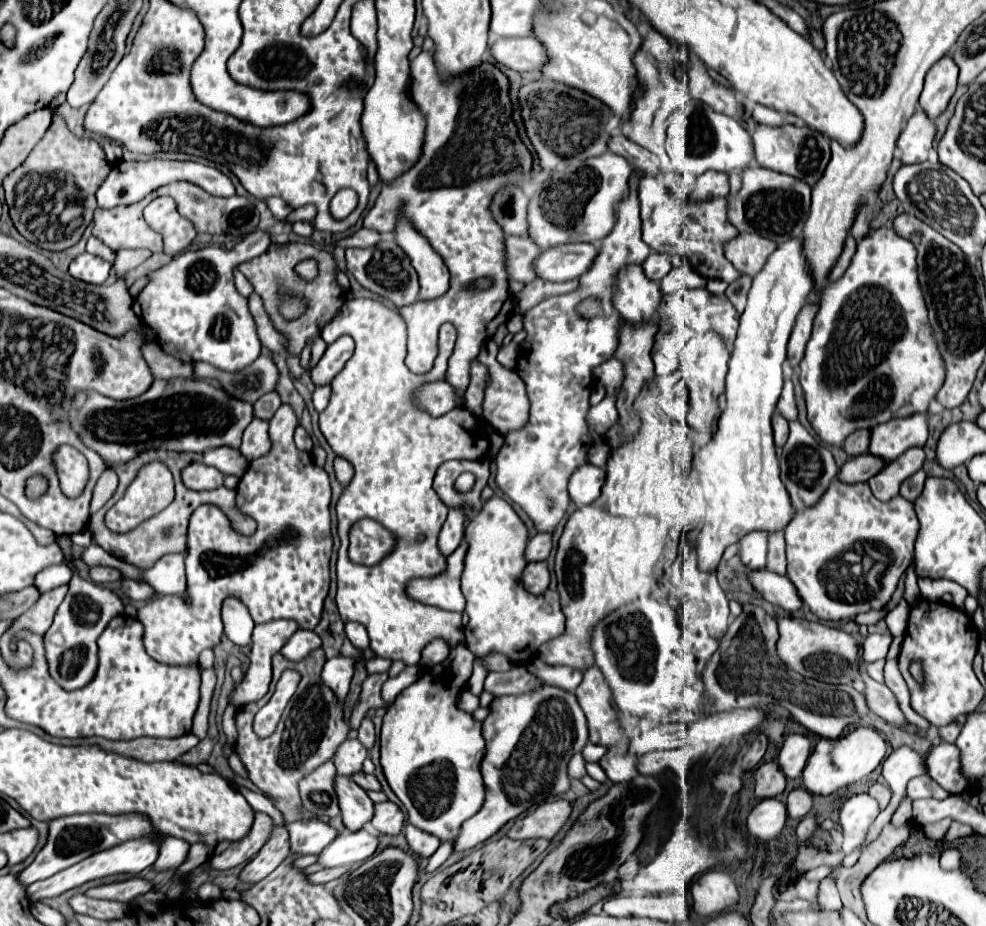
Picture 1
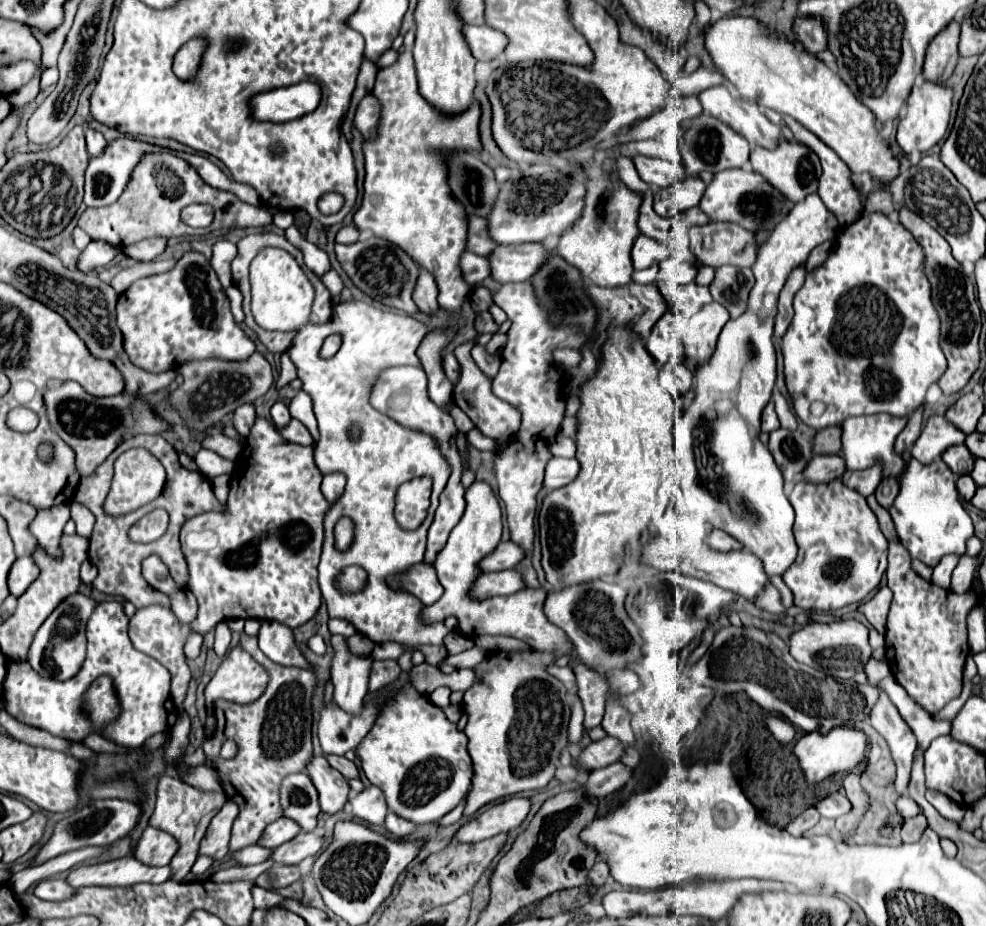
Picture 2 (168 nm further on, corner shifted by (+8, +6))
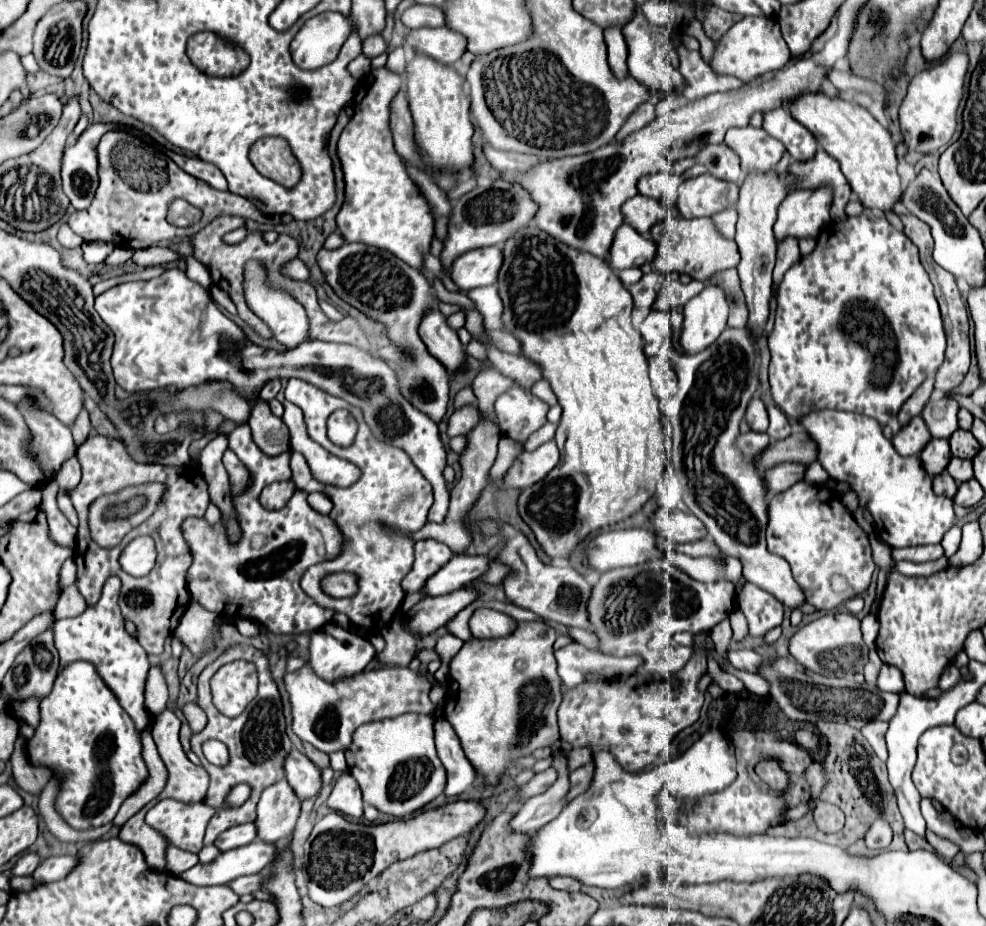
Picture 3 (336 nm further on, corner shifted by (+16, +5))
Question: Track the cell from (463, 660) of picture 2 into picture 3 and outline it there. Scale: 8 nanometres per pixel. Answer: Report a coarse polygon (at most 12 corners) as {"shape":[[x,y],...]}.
{"shape":[[402,666],[326,682],[286,672],[294,734],[326,754],[366,722],[430,714]]}

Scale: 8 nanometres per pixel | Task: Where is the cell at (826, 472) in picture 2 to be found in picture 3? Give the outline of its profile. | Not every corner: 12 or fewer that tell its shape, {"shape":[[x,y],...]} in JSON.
{"shape":[[780,464],[766,470],[768,494],[800,482],[806,466]]}

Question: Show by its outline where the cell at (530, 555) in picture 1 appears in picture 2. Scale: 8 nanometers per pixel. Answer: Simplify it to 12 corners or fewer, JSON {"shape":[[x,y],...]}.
{"shape":[[514,541],[500,543],[482,563],[482,571],[516,567],[526,557]]}

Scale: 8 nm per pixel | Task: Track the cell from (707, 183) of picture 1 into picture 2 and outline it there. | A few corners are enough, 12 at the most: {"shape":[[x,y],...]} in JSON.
{"shape":[[698,175],[658,189],[654,211],[672,217],[700,203],[706,183]]}

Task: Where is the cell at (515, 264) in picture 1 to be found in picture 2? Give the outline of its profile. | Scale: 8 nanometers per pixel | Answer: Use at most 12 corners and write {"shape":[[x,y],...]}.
{"shape":[[470,215],[468,251],[490,257],[500,243],[490,237],[488,221]]}

